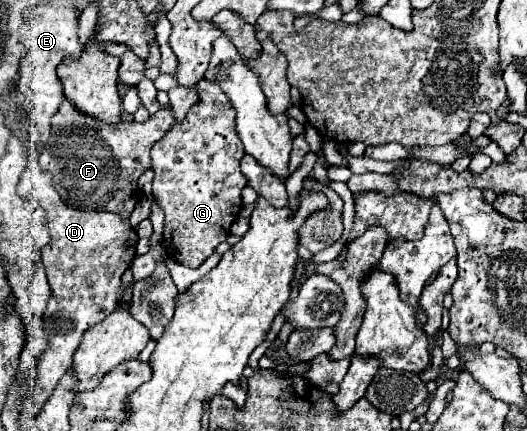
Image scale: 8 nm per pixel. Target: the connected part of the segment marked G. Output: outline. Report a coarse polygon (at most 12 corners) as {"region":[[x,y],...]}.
{"region":[[209,80],[151,150],[169,258],[199,268],[247,186]]}

